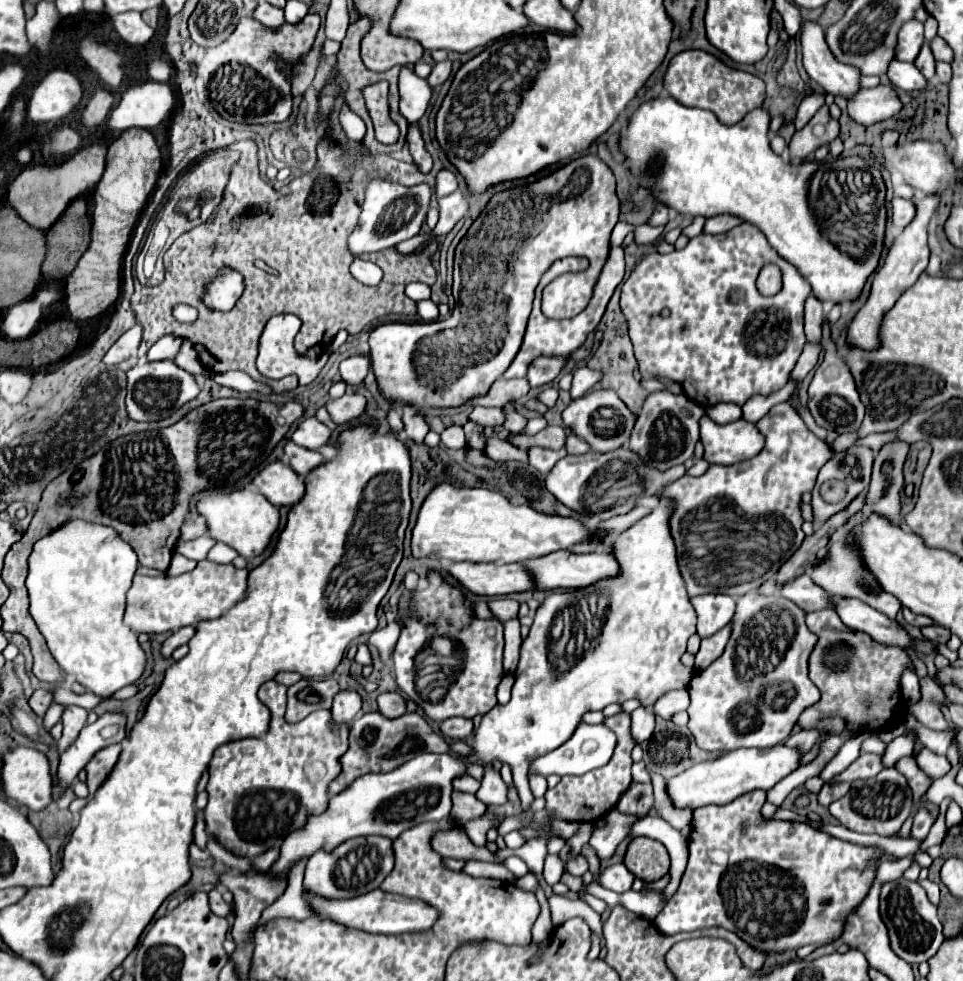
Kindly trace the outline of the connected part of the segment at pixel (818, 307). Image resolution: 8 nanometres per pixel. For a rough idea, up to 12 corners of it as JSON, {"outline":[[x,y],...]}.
{"outline":[[816,296],[804,302],[806,338],[822,340],[824,304]]}

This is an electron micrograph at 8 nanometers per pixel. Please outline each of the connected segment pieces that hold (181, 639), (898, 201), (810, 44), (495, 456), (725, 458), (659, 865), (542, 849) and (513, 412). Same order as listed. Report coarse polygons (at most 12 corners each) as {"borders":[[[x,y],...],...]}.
{"borders":[[[180,628],[162,642],[160,654],[170,658],[178,646],[188,644],[194,628]],[[892,198],[888,214],[894,226],[906,228],[914,218],[914,204]],[[800,22],[808,76],[830,94],[850,98],[860,72],[838,62],[816,22]],[[488,438],[486,454],[492,460],[528,462],[528,450],[508,440]],[[702,416],[700,440],[710,464],[748,460],[764,446],[744,418],[716,424]],[[634,838],[624,864],[636,878],[656,882],[668,872],[664,844]],[[546,838],[528,840],[522,848],[507,853],[498,850],[502,860],[522,858],[534,874],[542,874],[546,858]],[[504,404],[504,424],[510,432],[524,430],[526,418],[514,404]]]}

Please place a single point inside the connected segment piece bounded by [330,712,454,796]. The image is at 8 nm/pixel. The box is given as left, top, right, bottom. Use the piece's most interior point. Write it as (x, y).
(377, 744)

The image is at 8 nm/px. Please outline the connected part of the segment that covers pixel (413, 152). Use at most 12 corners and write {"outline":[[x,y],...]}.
{"outline":[[410,126],[408,140],[410,156],[421,172],[430,172],[432,158],[424,148],[420,130]]}

